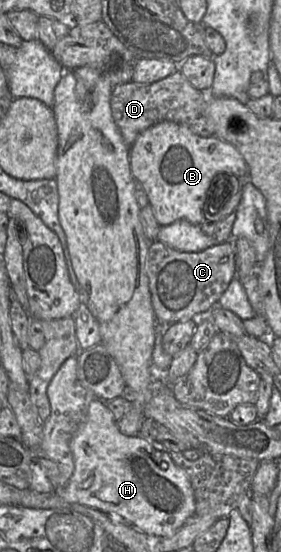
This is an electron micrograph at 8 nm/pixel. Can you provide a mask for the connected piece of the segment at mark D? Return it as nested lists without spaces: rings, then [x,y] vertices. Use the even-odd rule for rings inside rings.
[[[179,68],[168,77],[150,84],[136,83],[132,80],[114,86],[110,97],[113,120],[124,142],[131,147],[138,135],[162,121],[171,121],[190,126],[205,112],[208,92],[194,88]]]

